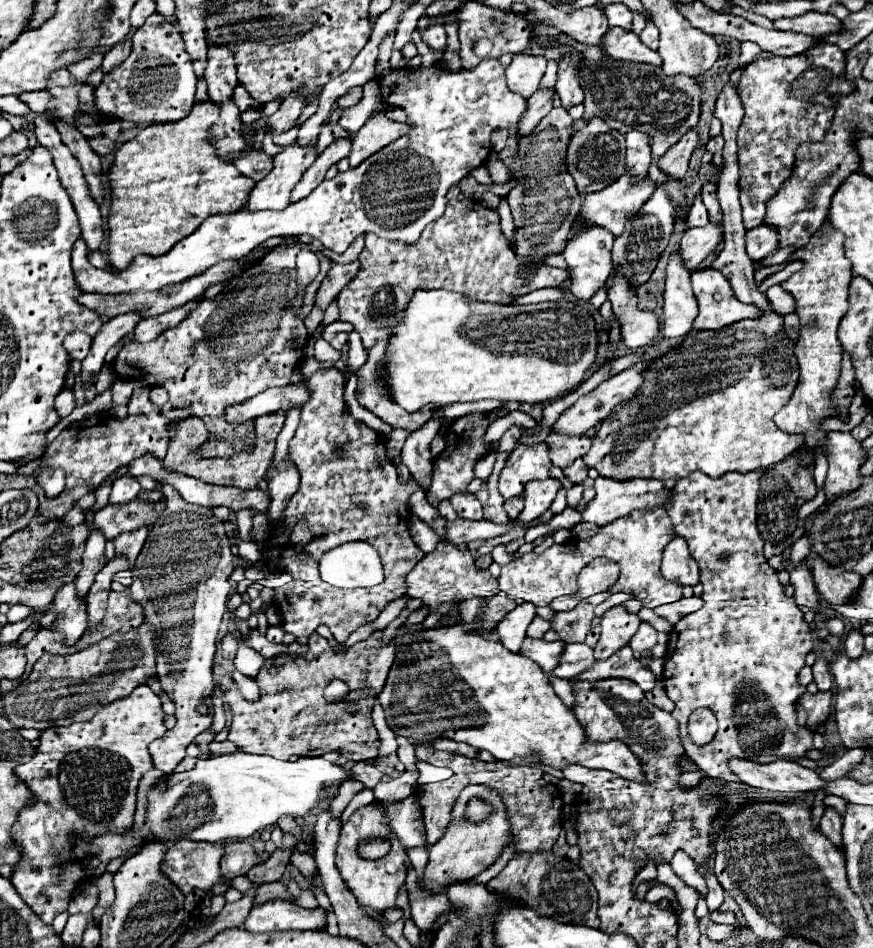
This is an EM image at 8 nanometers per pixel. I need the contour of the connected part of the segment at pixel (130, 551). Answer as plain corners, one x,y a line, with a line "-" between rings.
139,527
135,531
129,531
129,533
123,533
119,535
113,545
115,545
115,555
123,555
127,561
129,561
129,567
135,565
135,559
147,539
147,527

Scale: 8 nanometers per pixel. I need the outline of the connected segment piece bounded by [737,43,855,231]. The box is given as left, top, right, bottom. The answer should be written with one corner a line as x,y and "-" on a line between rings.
821,43
811,51
807,51
805,55
795,55
795,57
775,57
775,55
757,57
751,65
745,67
741,81
737,85
745,107
745,117
737,131
737,161
741,169
739,191
741,191
743,225
747,231
763,223
767,199
777,193
777,189
793,171
795,149
805,141
823,139
833,119
839,97
851,93
853,87
855,85
845,79
845,53
831,43

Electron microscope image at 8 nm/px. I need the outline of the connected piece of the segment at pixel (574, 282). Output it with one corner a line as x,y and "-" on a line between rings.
583,225
581,231
567,241
567,247
563,251
563,257
567,261
567,271
569,271
569,291
579,299
579,301
589,301
599,287
607,281
611,275
613,263
611,263
611,247
613,247
613,235
603,229
603,227
587,227

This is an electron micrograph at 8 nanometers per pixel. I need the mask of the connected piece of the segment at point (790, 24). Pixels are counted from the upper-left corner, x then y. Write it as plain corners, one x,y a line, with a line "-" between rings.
809,11
807,15
799,15
795,19
779,19
773,23
775,29
779,31
793,31
805,35
825,35
825,33
841,31
841,23
837,17
829,13
817,13
817,11

